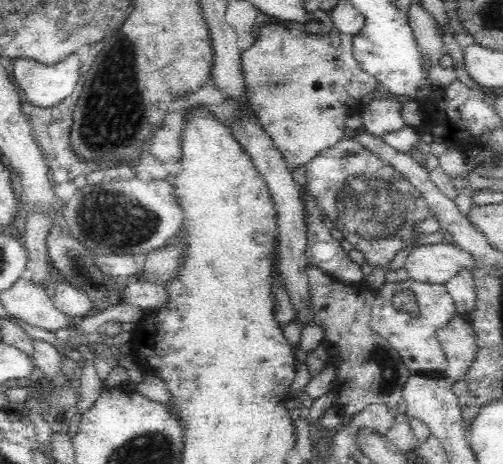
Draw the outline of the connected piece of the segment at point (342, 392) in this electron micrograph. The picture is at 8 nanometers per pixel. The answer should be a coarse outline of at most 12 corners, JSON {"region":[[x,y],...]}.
{"region":[[307,265],[346,419],[405,414],[411,372],[373,331],[375,291]]}

